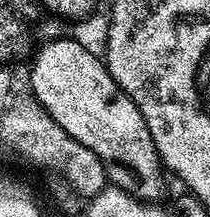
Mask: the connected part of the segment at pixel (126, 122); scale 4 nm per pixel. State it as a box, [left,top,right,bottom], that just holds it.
[30,39,164,201]

